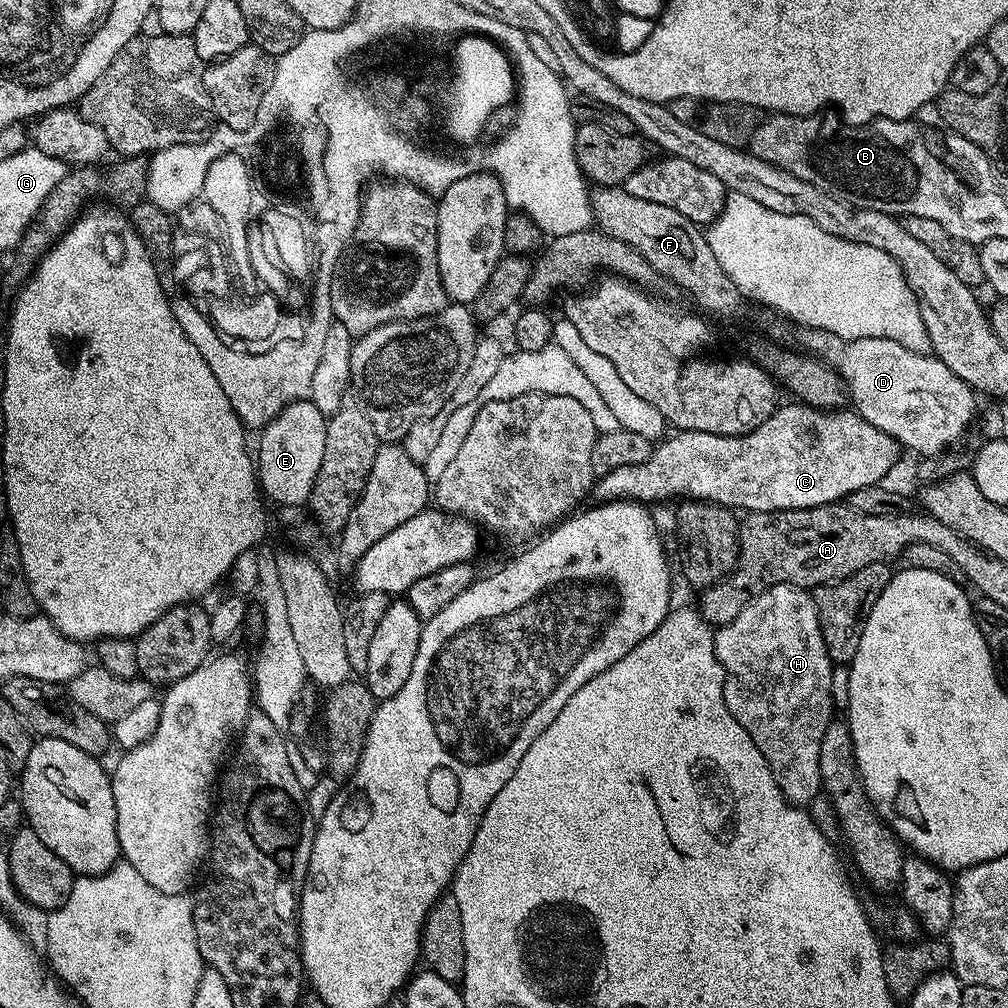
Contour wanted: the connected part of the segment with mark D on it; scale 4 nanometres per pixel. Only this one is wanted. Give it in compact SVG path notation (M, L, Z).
M801 327L799 332L799 347L809 357L815 357L839 373L854 411L866 418L866 422L870 422L872 426L878 426L883 432L895 437L907 451L915 452L921 457L938 456L951 449L951 444L958 443L963 438L964 431L971 426L972 415L976 412L977 393L938 357L928 352L915 352L902 346L902 342L894 342L890 338L843 340L821 328Z

